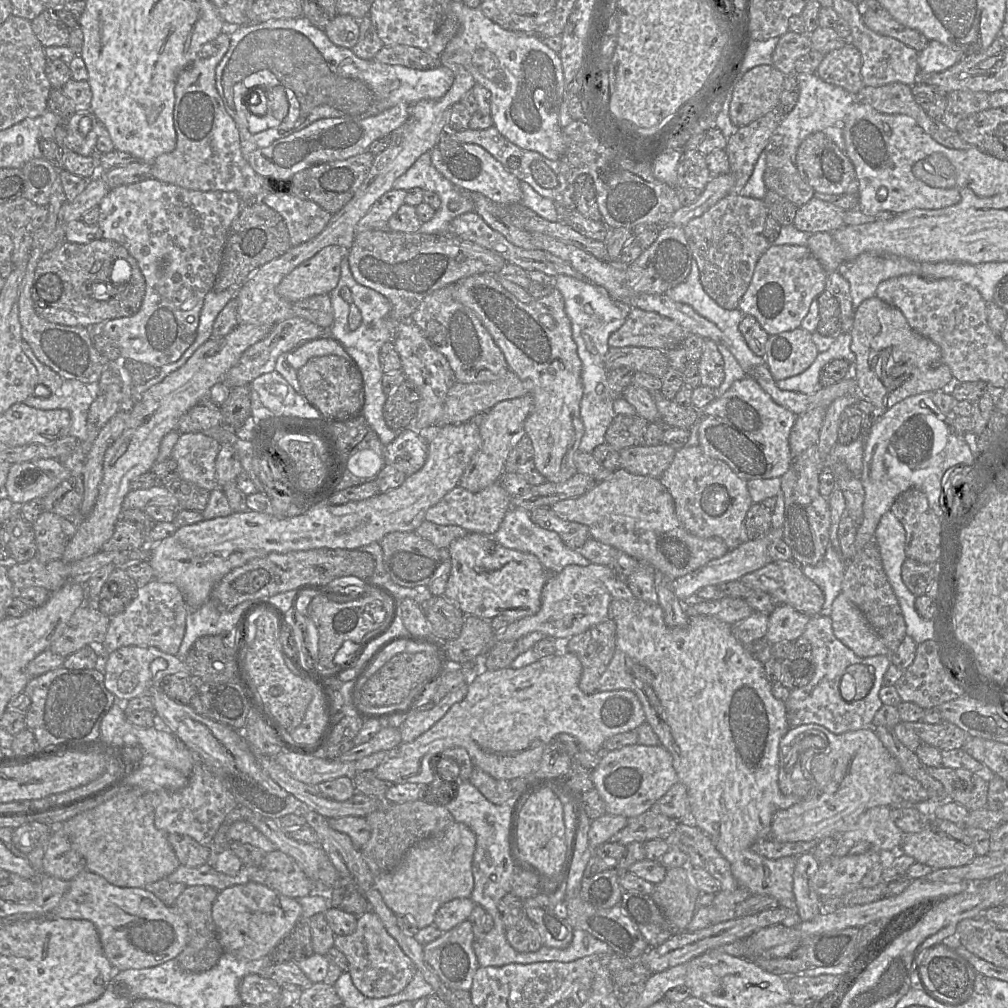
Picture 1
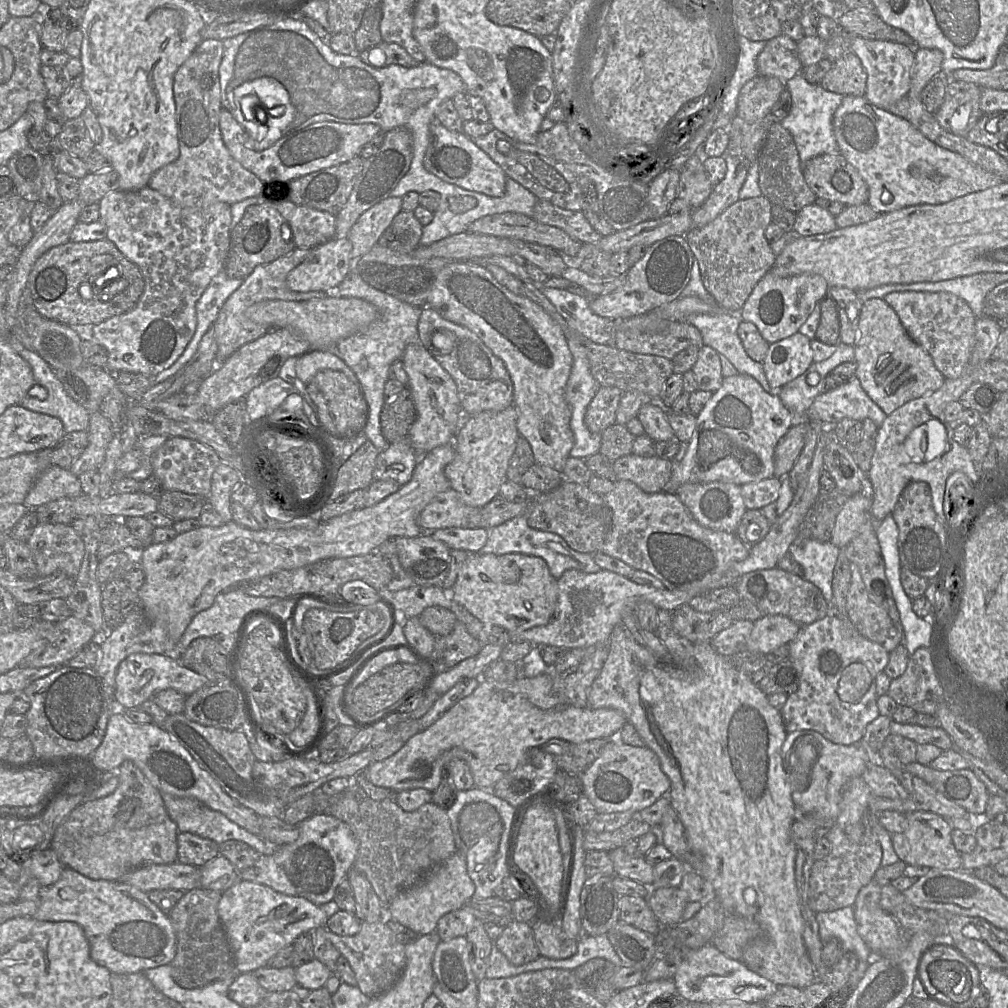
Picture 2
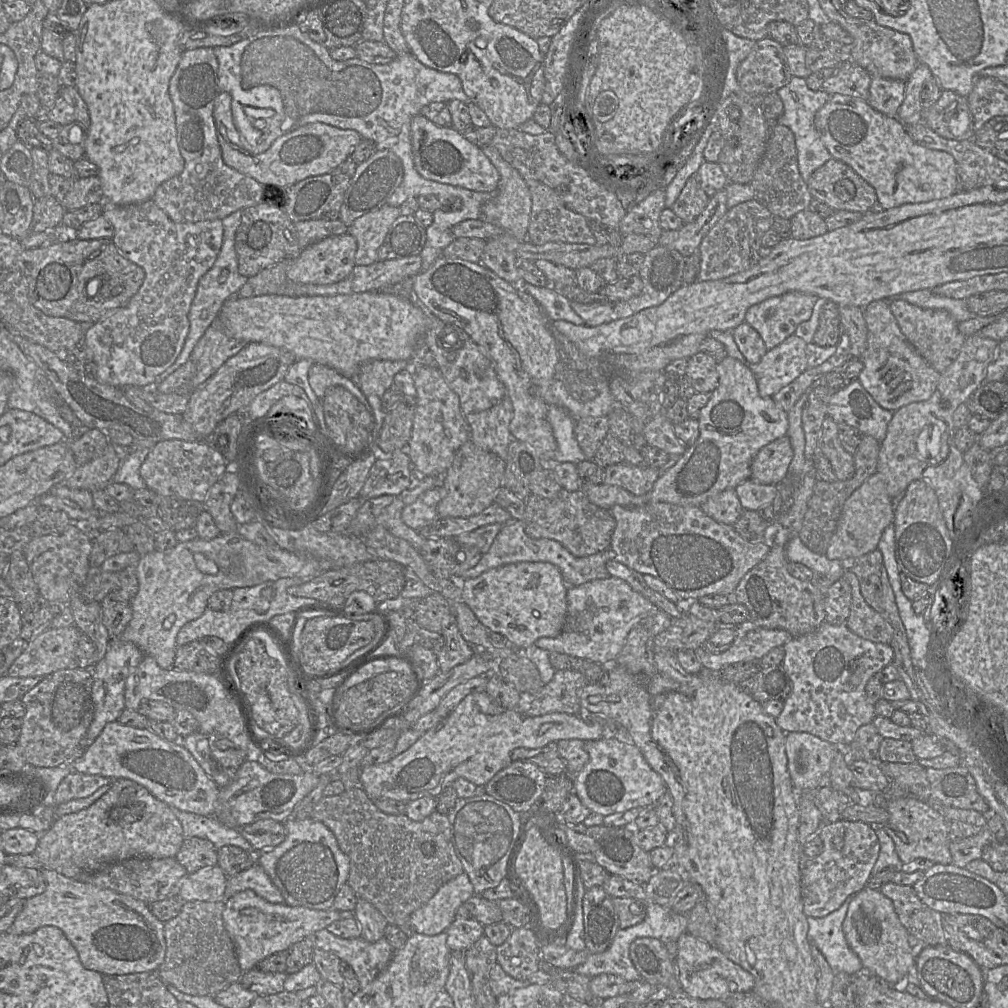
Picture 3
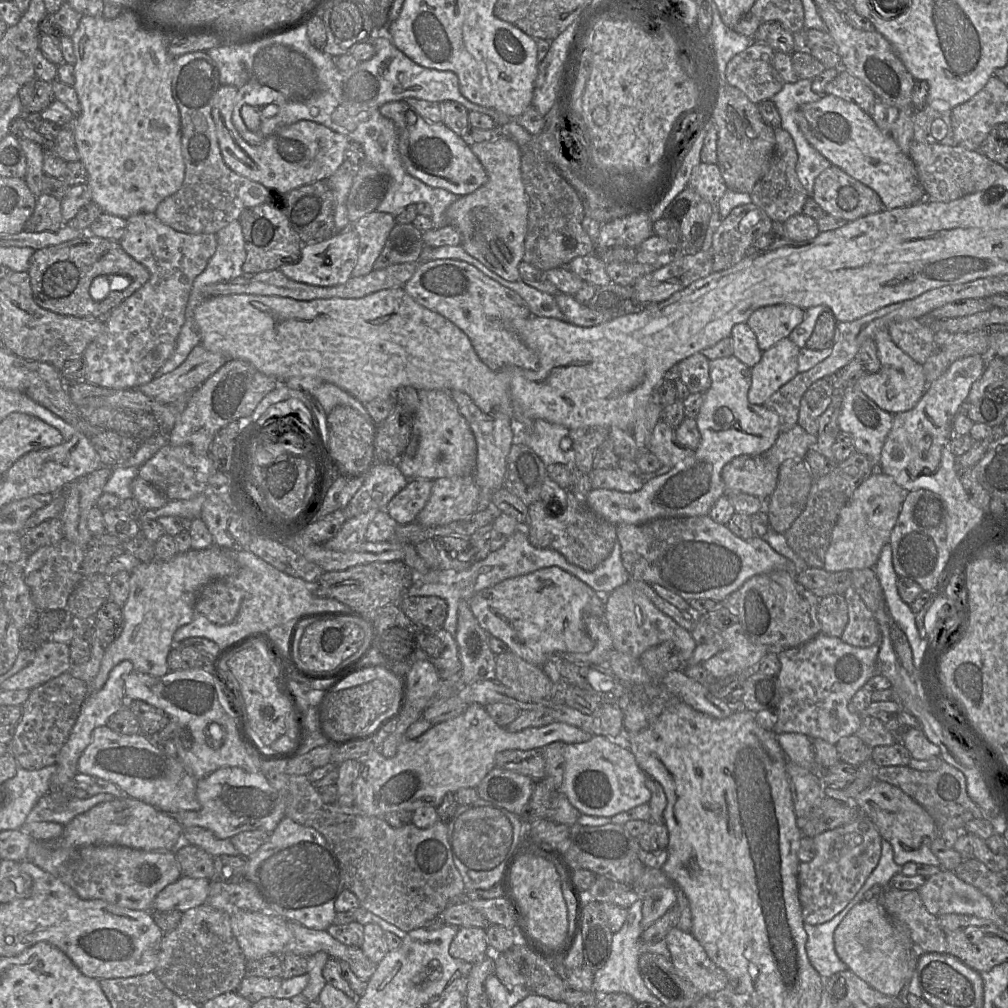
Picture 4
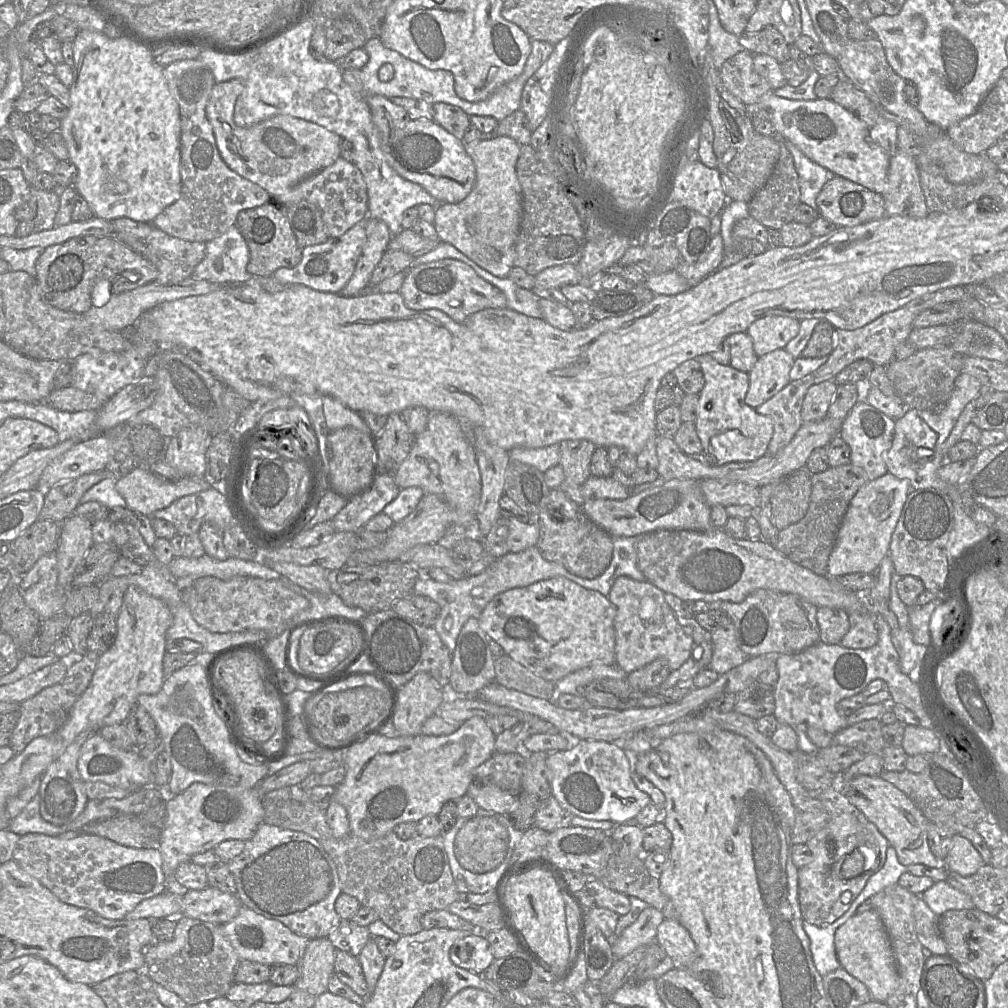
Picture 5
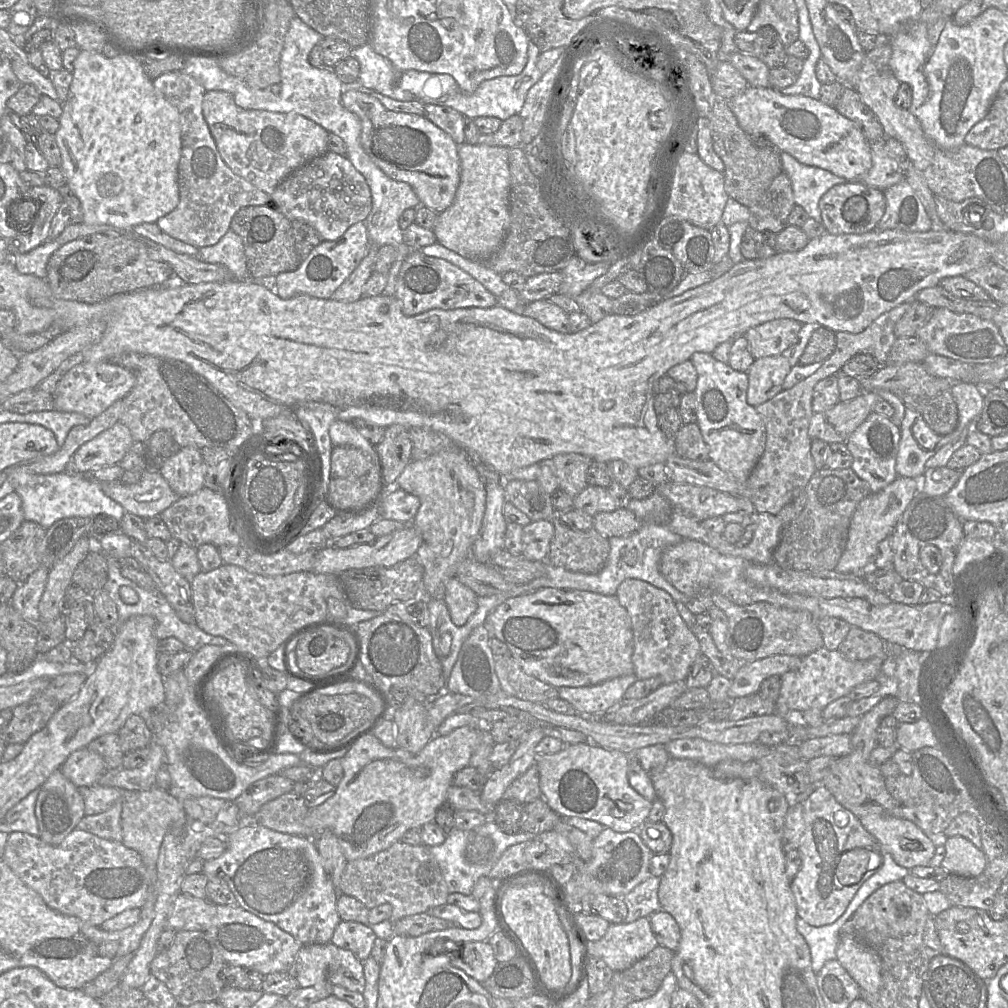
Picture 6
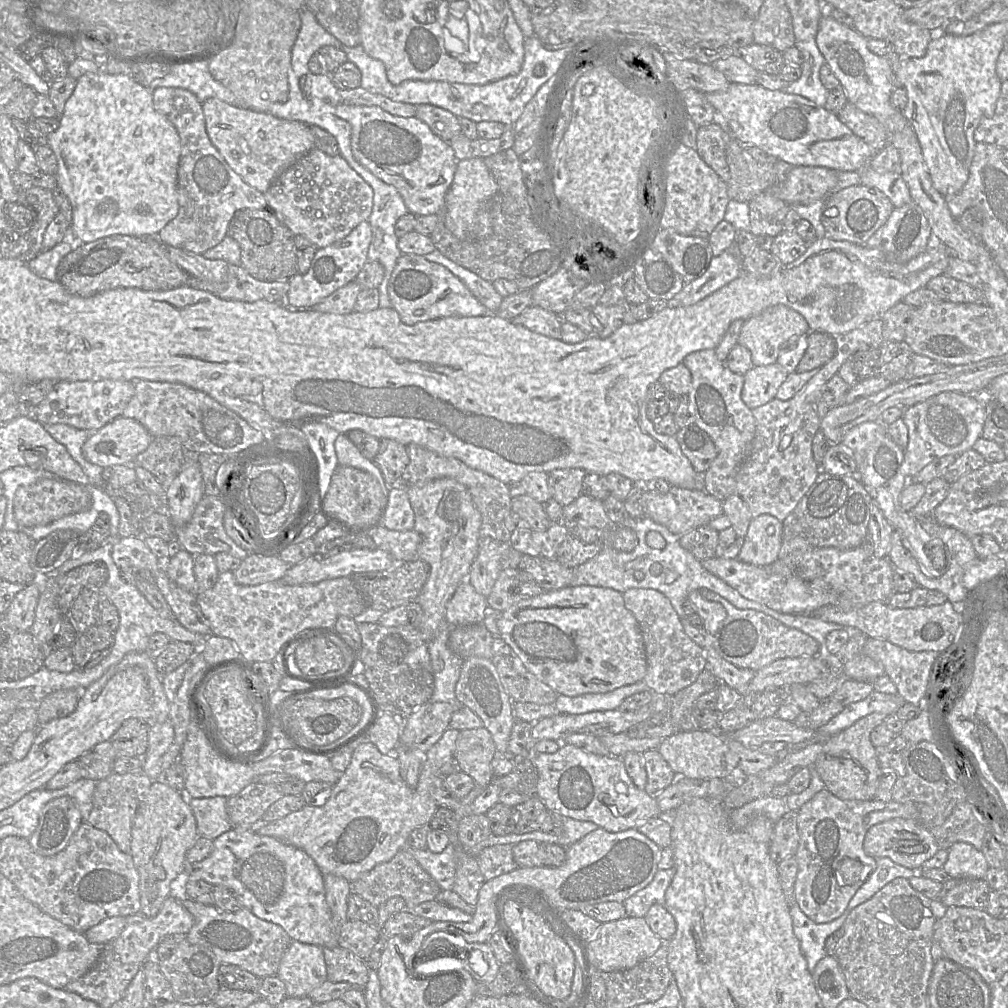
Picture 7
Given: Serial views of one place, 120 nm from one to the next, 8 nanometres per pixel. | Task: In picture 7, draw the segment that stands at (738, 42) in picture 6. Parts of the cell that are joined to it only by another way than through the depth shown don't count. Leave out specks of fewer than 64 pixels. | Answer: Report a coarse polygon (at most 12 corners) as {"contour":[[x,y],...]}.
{"contour":[[755,42],[737,55],[758,72],[779,75],[782,53]]}

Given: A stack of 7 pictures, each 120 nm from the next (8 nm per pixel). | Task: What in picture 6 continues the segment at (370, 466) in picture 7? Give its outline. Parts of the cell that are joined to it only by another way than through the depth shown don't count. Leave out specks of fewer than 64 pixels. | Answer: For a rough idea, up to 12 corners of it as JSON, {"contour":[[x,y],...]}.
{"contour":[[335,419],[329,428],[333,446],[353,446],[380,466],[375,446],[351,421]]}

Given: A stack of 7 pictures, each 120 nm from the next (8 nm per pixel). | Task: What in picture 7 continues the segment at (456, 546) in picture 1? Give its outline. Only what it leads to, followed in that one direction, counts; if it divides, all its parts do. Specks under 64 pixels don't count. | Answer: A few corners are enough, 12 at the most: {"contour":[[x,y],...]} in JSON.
{"contour":[[583,585],[503,611],[499,636],[558,695],[647,672],[623,594]]}

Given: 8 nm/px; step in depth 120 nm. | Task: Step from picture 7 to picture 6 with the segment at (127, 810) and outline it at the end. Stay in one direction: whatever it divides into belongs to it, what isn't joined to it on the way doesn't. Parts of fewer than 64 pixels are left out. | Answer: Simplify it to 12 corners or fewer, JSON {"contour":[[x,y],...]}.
{"contour":[[123,800],[85,815],[77,828],[122,842]]}

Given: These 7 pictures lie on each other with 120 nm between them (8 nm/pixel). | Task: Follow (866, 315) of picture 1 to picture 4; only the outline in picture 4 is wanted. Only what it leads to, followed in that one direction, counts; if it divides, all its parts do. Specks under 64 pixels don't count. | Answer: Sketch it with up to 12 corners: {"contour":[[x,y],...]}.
{"contour":[[888,329],[874,337],[881,367],[855,384],[891,414],[912,409],[928,385],[922,365]]}

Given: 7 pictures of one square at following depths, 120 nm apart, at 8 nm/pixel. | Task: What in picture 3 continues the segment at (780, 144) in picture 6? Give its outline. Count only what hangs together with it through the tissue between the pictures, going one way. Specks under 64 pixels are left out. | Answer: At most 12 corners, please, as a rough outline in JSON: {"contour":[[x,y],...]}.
{"contour":[[841,94],[815,115],[879,210],[957,192],[949,153]]}

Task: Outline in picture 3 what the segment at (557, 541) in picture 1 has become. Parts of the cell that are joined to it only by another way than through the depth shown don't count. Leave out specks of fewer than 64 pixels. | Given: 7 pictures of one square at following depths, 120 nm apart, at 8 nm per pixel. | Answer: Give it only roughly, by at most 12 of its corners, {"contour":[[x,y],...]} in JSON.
{"contour":[[524,521],[502,525],[490,549],[458,581],[507,564],[549,562],[568,586],[610,577],[610,548],[576,557],[531,538]]}

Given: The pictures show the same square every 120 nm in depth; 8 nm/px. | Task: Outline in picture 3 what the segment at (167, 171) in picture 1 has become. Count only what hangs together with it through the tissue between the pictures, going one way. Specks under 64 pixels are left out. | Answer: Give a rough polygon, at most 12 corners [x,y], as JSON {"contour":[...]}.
{"contour":[[213,48],[183,51],[170,79],[183,171],[152,200],[176,223],[266,201],[227,166],[213,116]]}

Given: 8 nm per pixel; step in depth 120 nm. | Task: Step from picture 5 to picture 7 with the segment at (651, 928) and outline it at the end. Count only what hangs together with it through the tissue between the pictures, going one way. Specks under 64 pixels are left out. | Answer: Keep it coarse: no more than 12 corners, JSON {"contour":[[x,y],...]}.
{"contour":[[645,918],[600,926],[588,941],[592,971],[627,970],[662,944]]}

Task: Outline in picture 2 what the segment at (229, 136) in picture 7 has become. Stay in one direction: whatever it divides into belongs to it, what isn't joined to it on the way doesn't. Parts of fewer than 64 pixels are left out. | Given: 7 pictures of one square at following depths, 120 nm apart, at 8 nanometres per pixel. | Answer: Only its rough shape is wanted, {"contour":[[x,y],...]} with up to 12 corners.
{"contour":[[222,108],[231,156],[268,187],[351,160],[373,137],[372,123],[316,122],[266,150]]}

